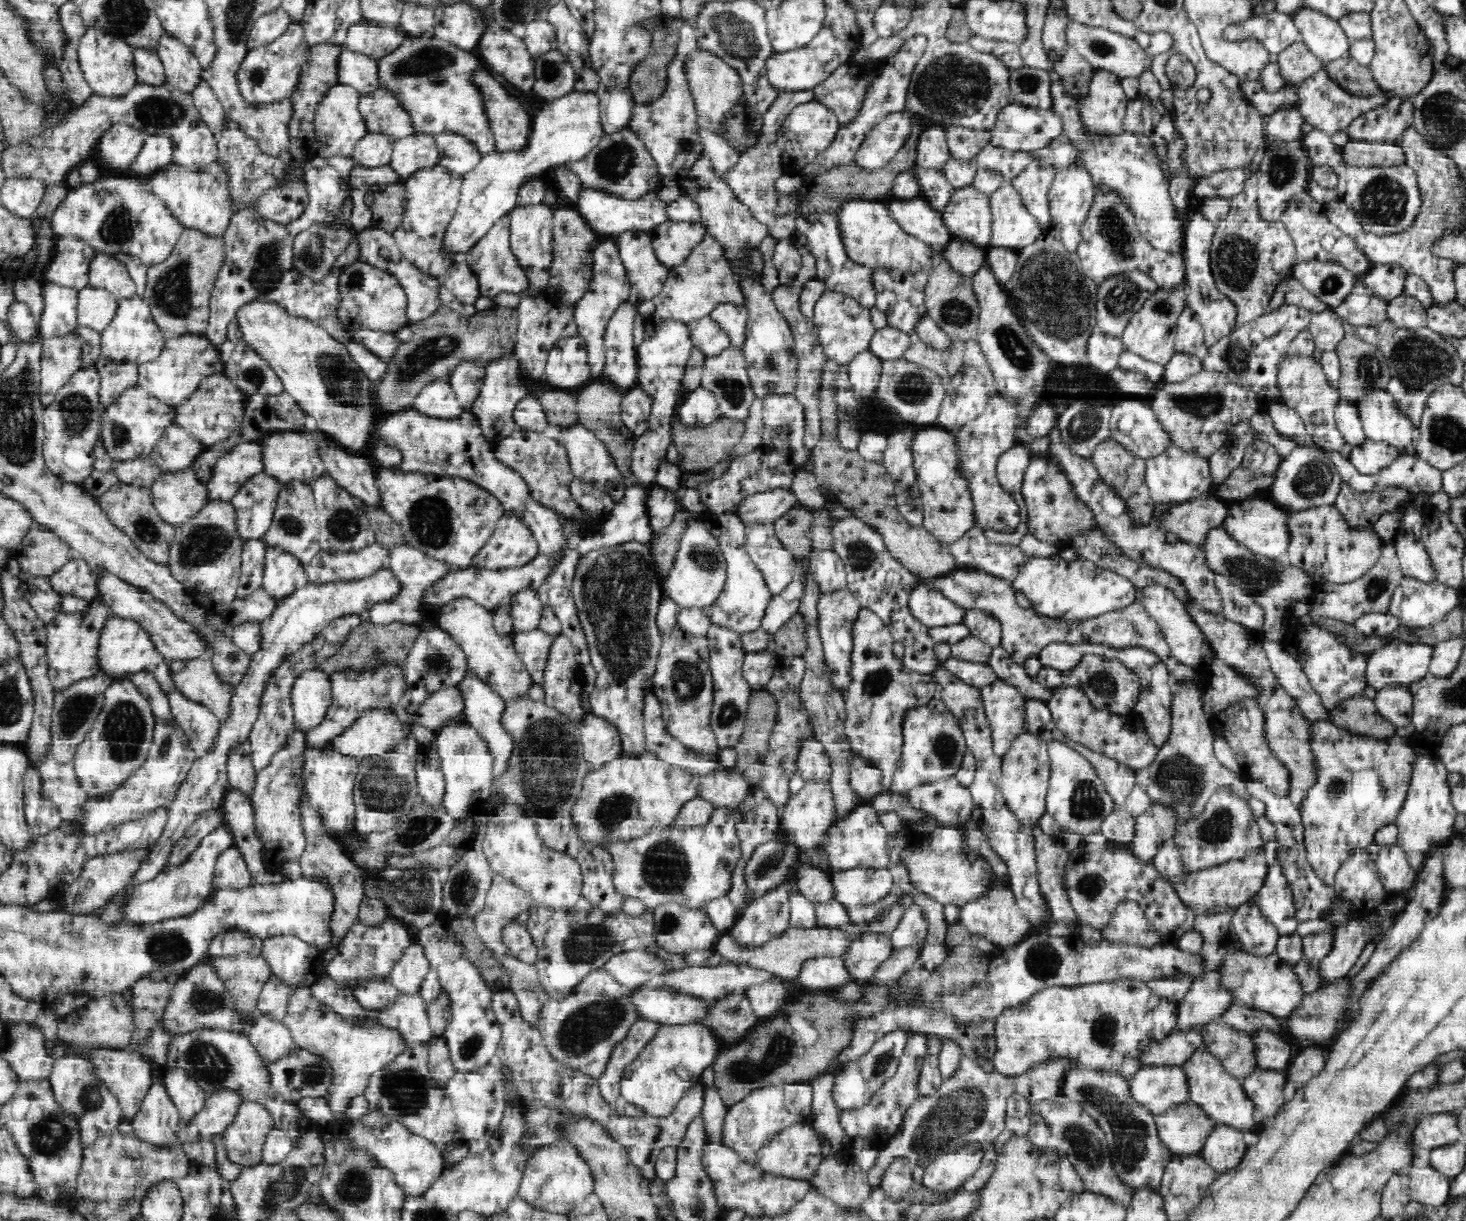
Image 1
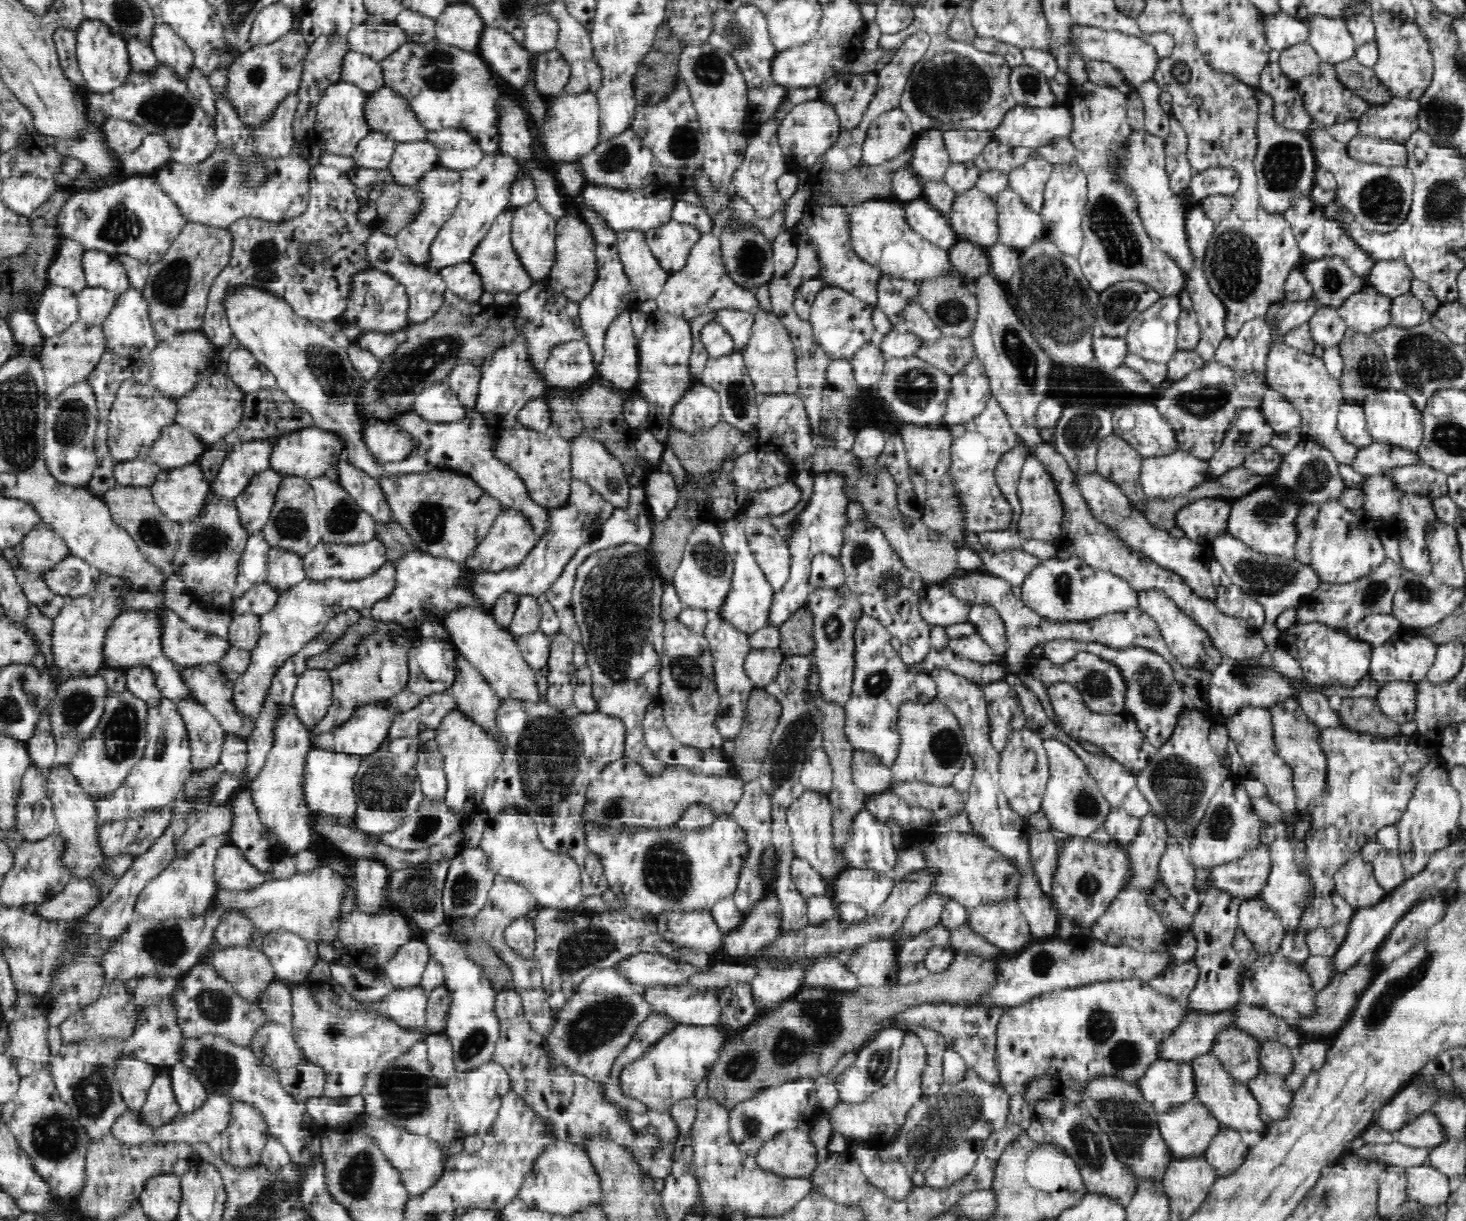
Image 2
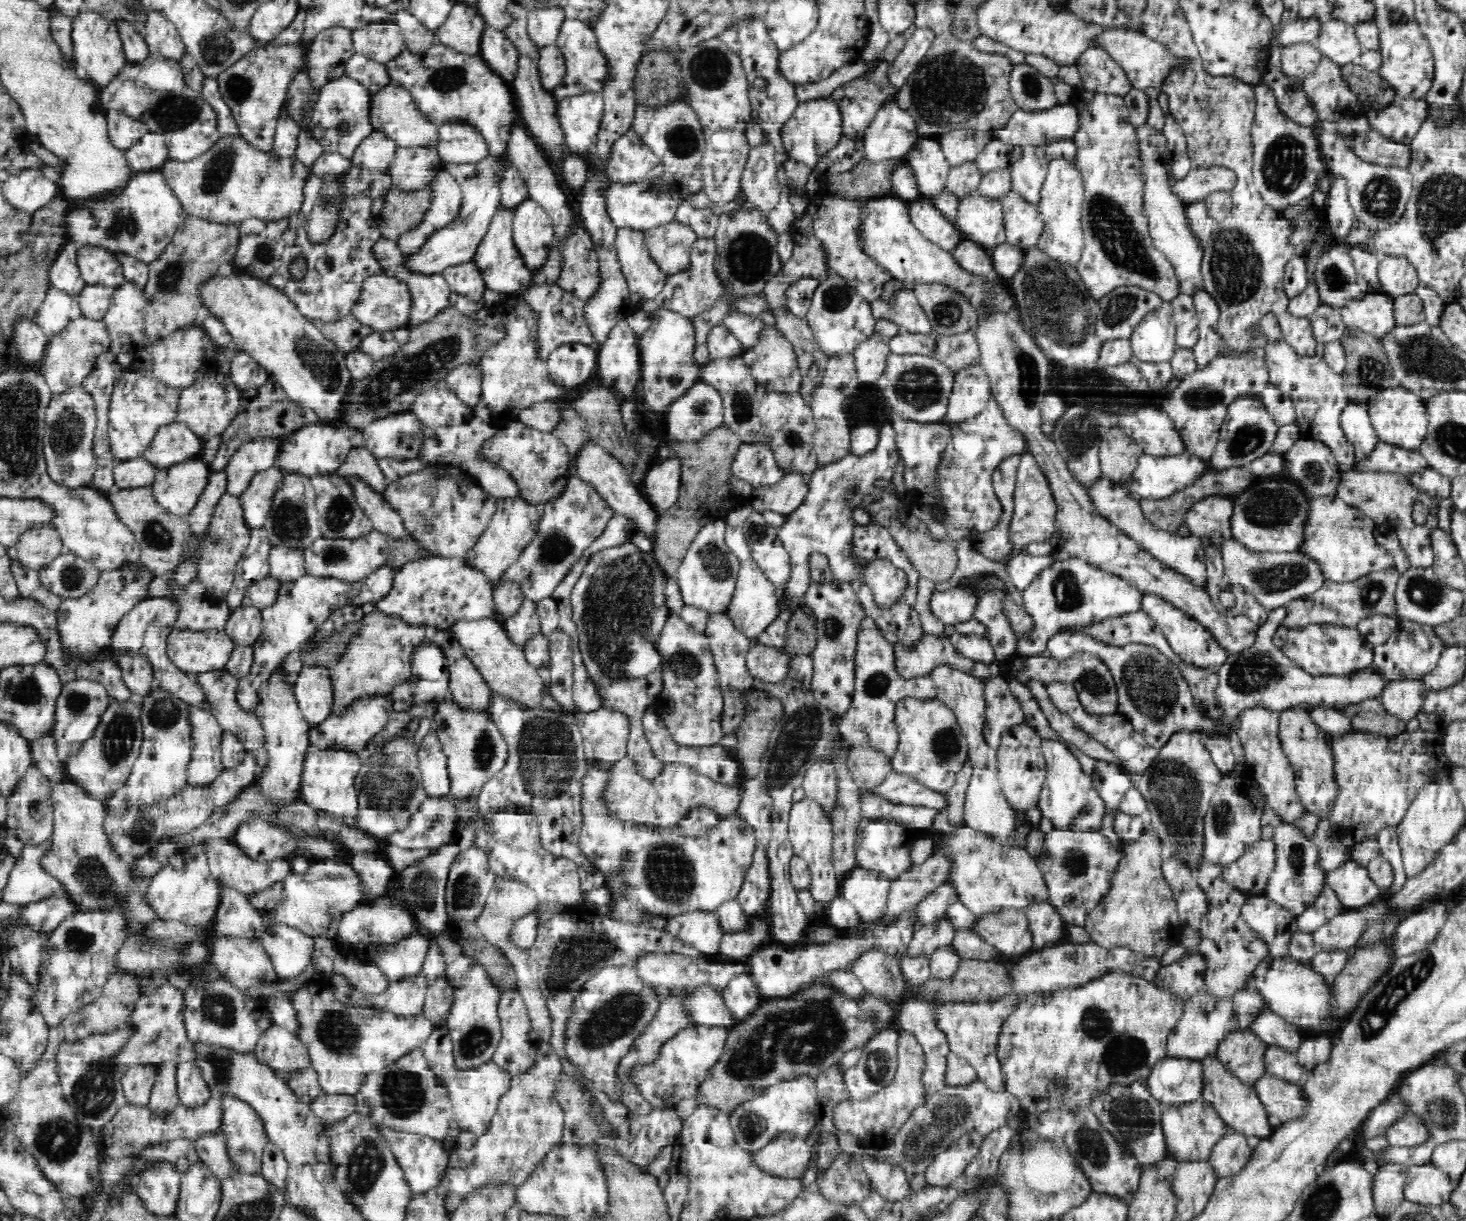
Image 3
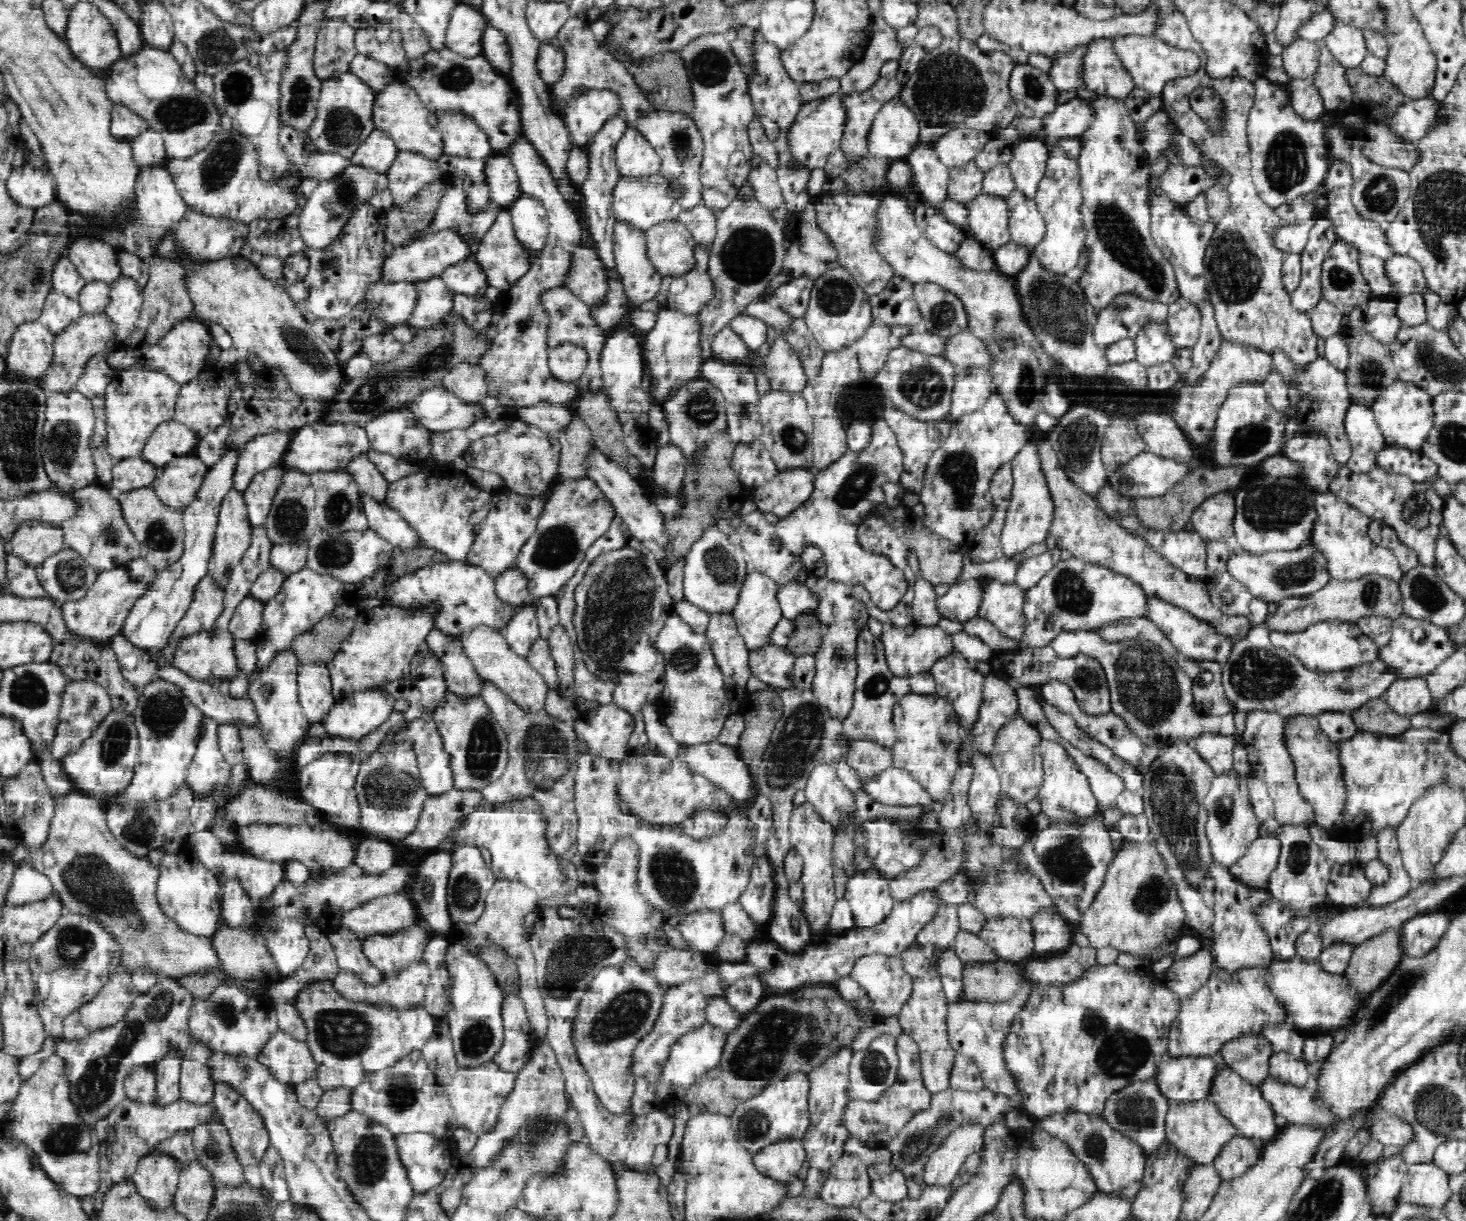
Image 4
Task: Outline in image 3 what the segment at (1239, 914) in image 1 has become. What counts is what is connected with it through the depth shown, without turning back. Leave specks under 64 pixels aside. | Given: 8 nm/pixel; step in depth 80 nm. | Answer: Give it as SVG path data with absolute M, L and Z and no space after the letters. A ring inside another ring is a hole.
M1262 895L1249 896L1241 904L1240 916L1267 946L1270 956L1286 956L1290 936L1297 931L1295 917L1286 909Z

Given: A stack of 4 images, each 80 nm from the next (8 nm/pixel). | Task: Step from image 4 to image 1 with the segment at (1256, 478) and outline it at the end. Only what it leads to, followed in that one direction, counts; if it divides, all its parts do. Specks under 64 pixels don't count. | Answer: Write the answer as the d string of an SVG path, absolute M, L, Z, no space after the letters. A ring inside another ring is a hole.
M1263 494L1229 504L1222 527L1232 537L1232 540L1244 545L1252 551L1252 554L1275 559L1287 551L1290 542L1290 535L1287 531L1288 517L1288 512L1276 506L1270 500L1269 495Z

